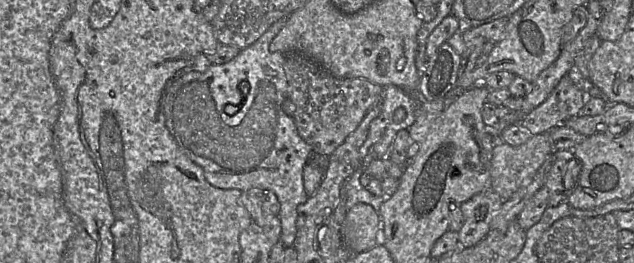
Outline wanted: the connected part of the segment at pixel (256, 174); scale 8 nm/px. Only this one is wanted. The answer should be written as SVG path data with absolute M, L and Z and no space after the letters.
M288 18L273 23L253 44L240 50L238 55L227 63L211 64L205 72L183 71L166 86L163 112L166 126L178 147L203 171L206 180L221 189L251 188L272 191L280 202L278 214L281 221L280 240L286 247L292 247L297 234L297 207L307 201L303 184L303 168L312 147L299 135L294 118L283 110L287 92L287 79L284 70L285 55L270 52L269 45L285 25Z

